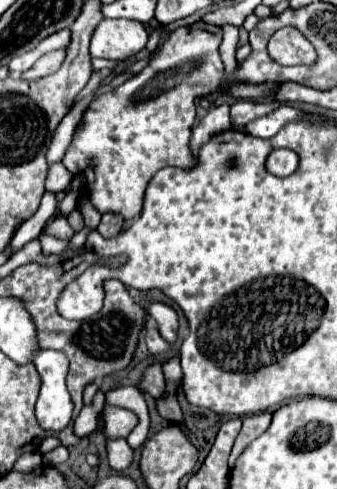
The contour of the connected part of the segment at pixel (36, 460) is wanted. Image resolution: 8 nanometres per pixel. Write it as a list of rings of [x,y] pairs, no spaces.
[[[30,451],[30,453],[24,453],[18,457],[18,461],[14,463],[14,471],[20,471],[20,473],[28,473],[32,469],[38,469],[42,467],[42,453],[40,451]]]

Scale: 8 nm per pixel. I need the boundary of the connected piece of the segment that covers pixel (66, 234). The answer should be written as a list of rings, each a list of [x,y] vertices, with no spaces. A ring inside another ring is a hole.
[[[64,217],[50,219],[42,231],[48,233],[48,235],[52,235],[52,237],[58,237],[58,239],[62,239],[62,241],[70,241],[72,235],[74,235],[72,227],[68,225],[68,221],[66,221]]]

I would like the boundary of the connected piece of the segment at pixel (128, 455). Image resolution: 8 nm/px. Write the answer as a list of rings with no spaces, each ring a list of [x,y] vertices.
[[[116,439],[116,441],[108,441],[108,463],[114,471],[124,471],[130,467],[132,463],[132,449],[128,447],[126,439]]]

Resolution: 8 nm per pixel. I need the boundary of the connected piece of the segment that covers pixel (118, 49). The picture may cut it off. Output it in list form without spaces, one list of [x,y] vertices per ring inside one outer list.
[[[102,19],[90,43],[92,57],[126,59],[146,47],[148,33],[140,21],[134,19]]]

